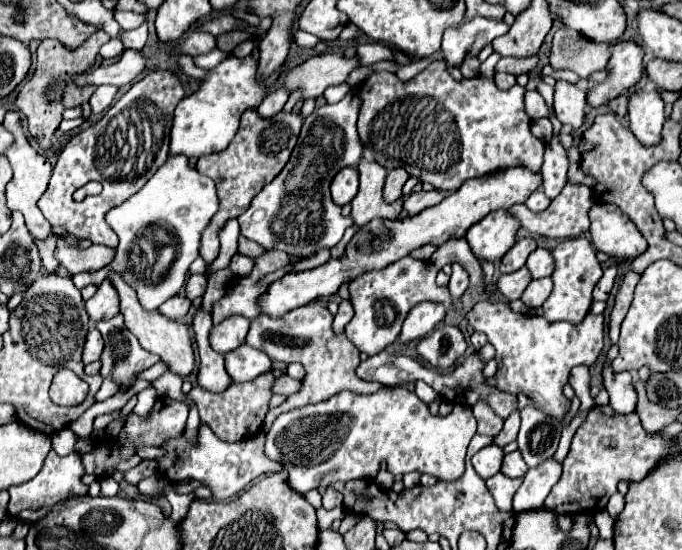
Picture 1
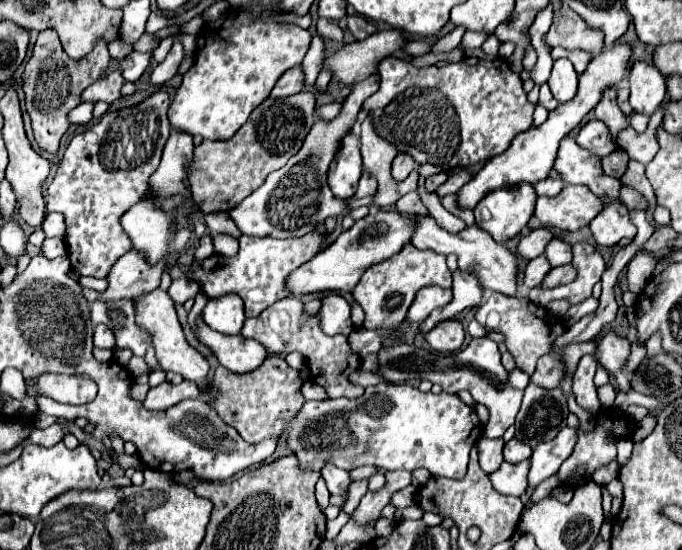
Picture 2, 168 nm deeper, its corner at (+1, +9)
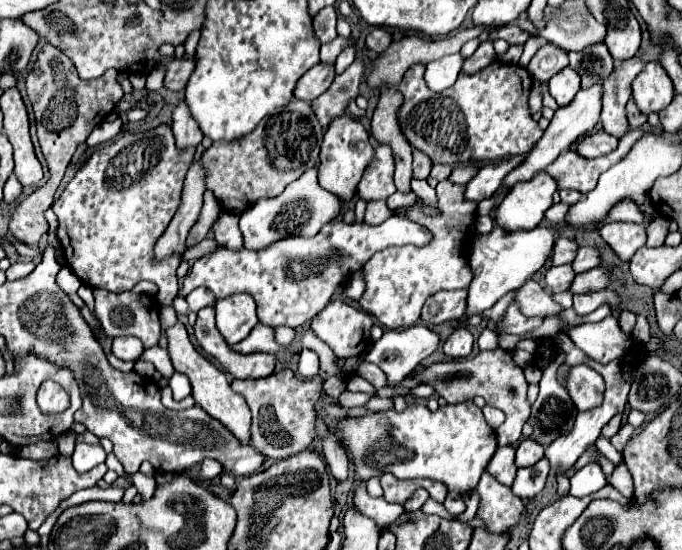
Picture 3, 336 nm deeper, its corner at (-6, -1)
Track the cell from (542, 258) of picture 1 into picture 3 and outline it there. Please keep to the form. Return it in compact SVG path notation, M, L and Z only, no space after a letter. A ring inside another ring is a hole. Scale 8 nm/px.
M588 246L578 248L578 254L576 254L574 262L572 262L572 268L576 272L586 272L590 268L596 268L600 264L598 256L600 256L600 252L596 248L588 248Z

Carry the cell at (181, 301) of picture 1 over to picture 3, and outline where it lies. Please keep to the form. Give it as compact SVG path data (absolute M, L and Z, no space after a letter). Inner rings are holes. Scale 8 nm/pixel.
M196 288L196 290L192 290L186 296L186 302L188 302L188 306L190 306L192 312L198 312L198 310L202 310L206 306L214 306L216 298L206 288Z

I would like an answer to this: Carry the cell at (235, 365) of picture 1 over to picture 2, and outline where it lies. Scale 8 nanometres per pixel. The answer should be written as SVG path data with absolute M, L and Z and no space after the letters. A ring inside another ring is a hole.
M199 318L199 324L195 324L193 334L201 344L205 344L217 356L221 366L237 374L245 374L259 368L259 364L263 364L263 360L267 358L267 350L259 342L247 340L241 334L223 336L207 328L203 324L203 318Z

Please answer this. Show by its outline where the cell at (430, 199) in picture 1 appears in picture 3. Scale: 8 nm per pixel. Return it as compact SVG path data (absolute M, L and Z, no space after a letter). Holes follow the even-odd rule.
M518 156L518 158L510 158L506 162L498 162L498 164L484 164L478 174L466 184L464 188L464 196L466 200L472 200L472 202L480 202L484 198L490 198L502 184L504 176L516 168L520 162L524 160L524 156Z

